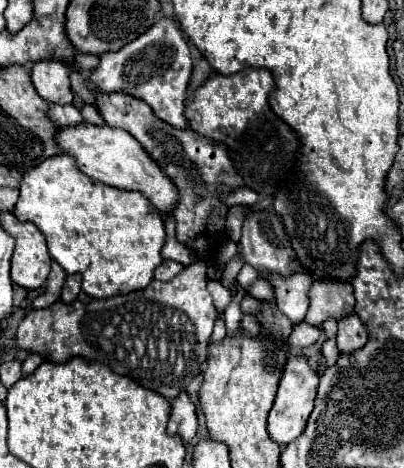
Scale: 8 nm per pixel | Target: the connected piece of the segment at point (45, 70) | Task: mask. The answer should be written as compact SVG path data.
M41 61L31 67L31 79L37 93L47 103L69 105L73 103L73 91L69 83L69 71L61 61Z

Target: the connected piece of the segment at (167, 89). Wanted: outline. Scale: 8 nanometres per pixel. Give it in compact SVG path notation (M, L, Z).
M161 17L137 41L125 45L117 53L101 55L101 63L97 69L91 71L89 81L95 87L95 91L101 93L123 91L137 99L145 99L145 103L161 121L177 129L185 129L187 121L183 117L183 107L185 107L185 91L189 75L191 75L189 45L177 23L169 17Z

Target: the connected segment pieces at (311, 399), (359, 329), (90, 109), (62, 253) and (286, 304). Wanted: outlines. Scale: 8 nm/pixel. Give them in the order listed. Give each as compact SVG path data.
M289 357L287 365L285 365L285 371L283 371L283 377L281 377L281 383L279 383L279 391L277 391L273 409L269 413L269 423L267 423L269 437L275 443L279 443L281 447L295 441L303 433L307 417L309 417L309 413L313 409L313 403L315 403L317 385L319 385L319 375L309 367L307 359Z
M349 315L339 321L337 347L341 353L355 353L359 347L365 347L365 343L367 343L367 329L363 327L357 315Z
M83 105L81 115L83 115L83 119L85 119L87 123L91 123L91 125L99 125L99 127L103 127L103 125L105 125L103 117L99 115L99 111L97 111L93 105Z
M67 153L45 159L39 167L23 175L19 185L19 201L15 205L15 217L19 221L31 221L39 227L47 239L51 257L65 269L65 273L83 275L81 289L95 299L141 291L151 283L155 267L163 263L161 247L165 245L165 227L153 205L137 191L123 191L89 179L77 169L75 157Z
M275 273L267 275L267 281L275 289L277 307L291 319L291 321L303 321L309 309L309 297L307 291L311 287L311 277L303 273L293 273L289 277Z

